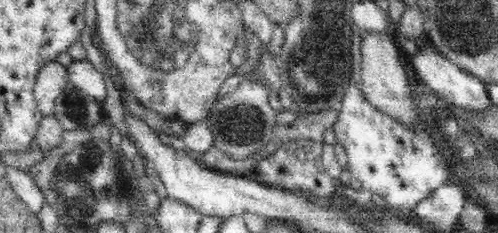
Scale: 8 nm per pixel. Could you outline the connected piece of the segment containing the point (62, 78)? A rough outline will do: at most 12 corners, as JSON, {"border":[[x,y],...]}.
{"border":[[46,66],[36,82],[42,112],[52,114],[64,88],[74,85],[67,67]]}

